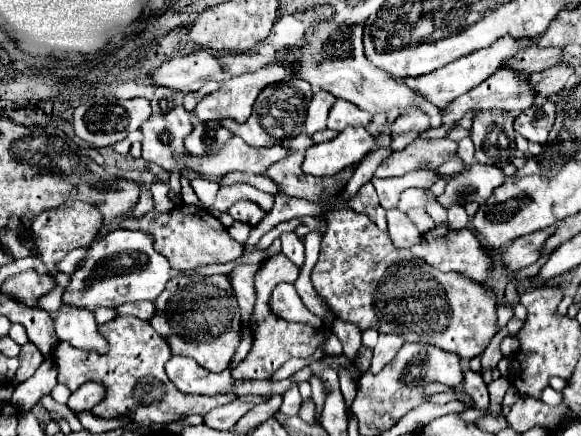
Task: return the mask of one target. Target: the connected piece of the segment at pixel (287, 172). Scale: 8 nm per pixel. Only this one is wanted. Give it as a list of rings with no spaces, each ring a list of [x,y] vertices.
[[[291,153],[289,157],[277,161],[266,171],[265,175],[279,187],[277,193],[287,197],[301,197],[309,201],[317,201],[323,193],[335,195],[339,189],[343,191],[345,181],[335,179],[317,179],[313,175],[305,175],[301,171],[303,153]]]

